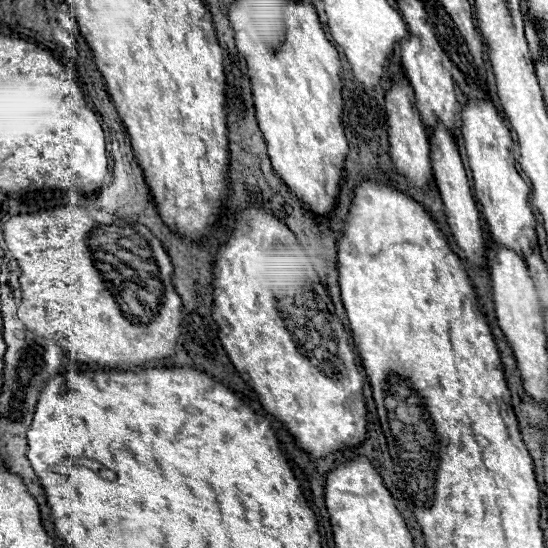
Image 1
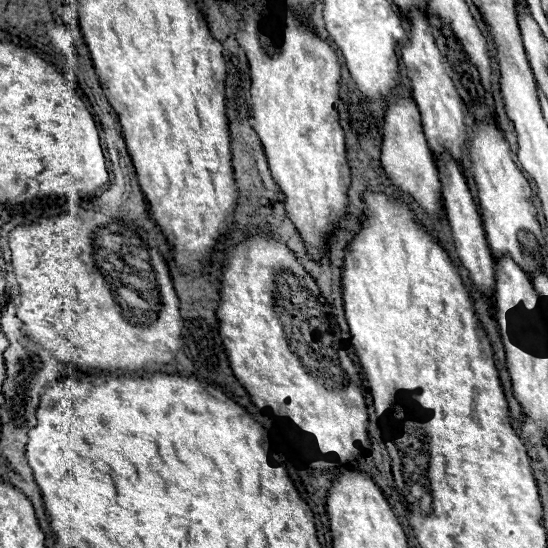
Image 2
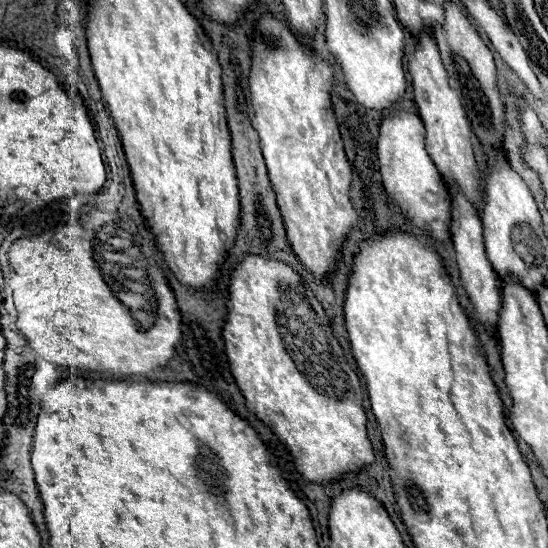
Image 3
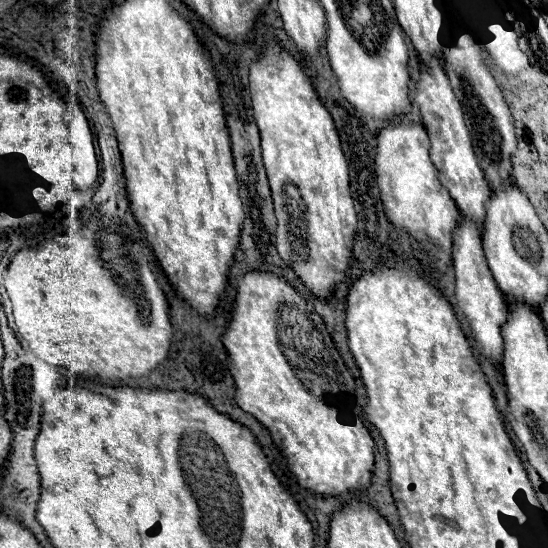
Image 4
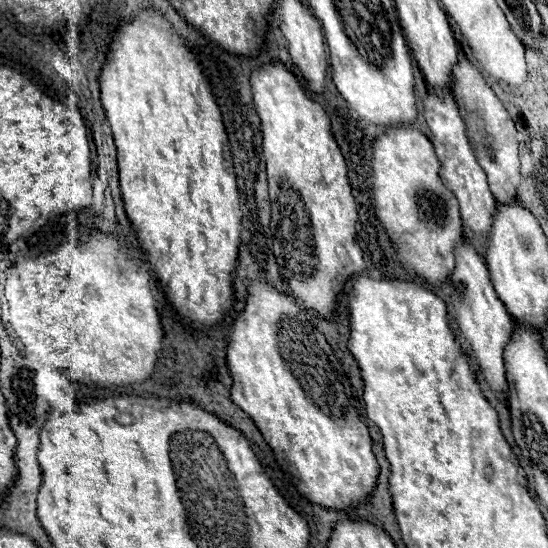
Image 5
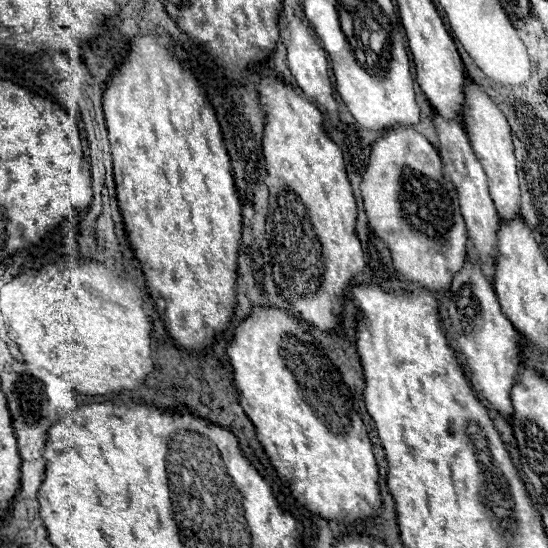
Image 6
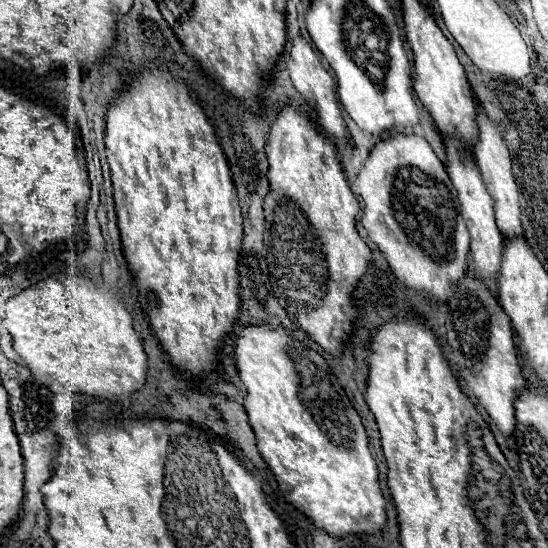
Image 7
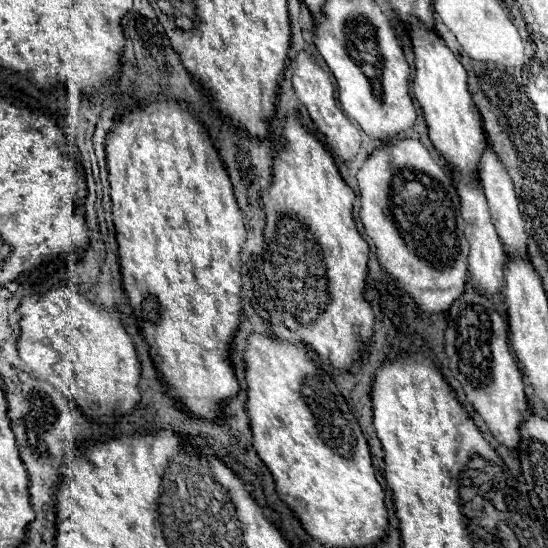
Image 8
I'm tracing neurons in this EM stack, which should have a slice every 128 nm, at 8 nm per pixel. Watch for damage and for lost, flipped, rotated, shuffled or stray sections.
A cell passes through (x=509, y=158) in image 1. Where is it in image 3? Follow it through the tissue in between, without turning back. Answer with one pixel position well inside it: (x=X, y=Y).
(x=507, y=200)

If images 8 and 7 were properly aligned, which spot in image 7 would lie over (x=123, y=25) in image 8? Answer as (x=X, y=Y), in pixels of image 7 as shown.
(x=123, y=25)

